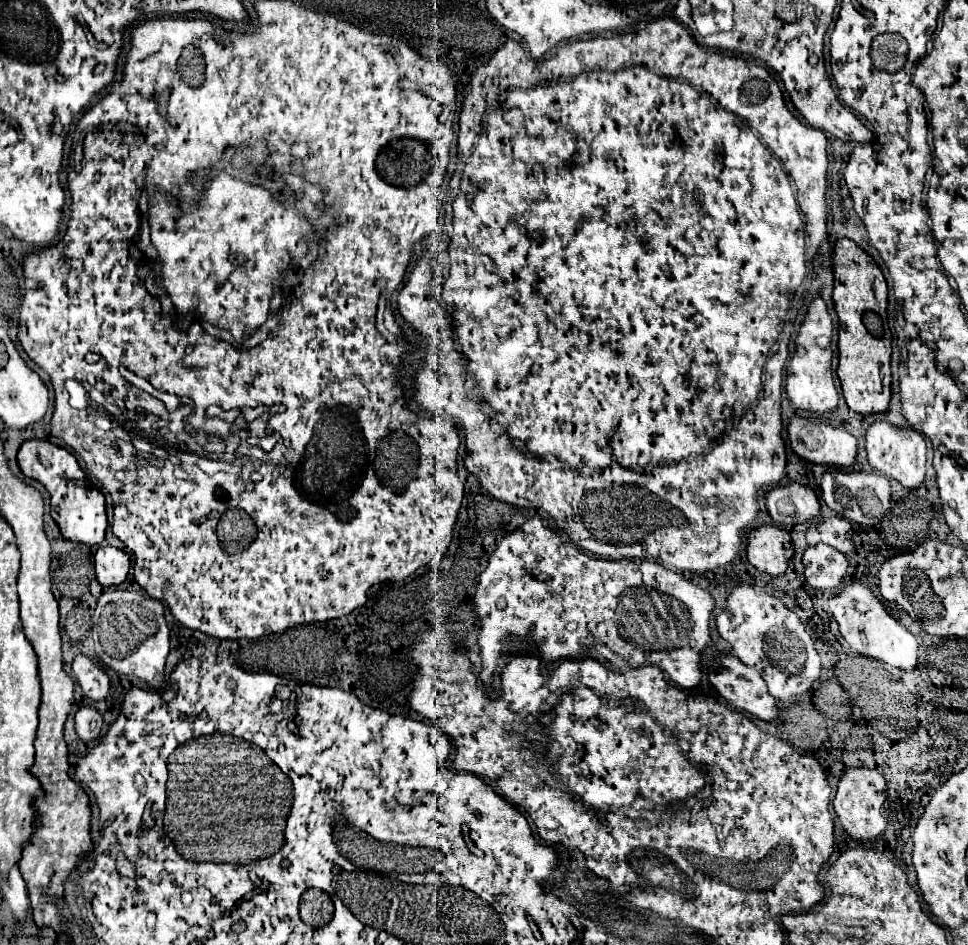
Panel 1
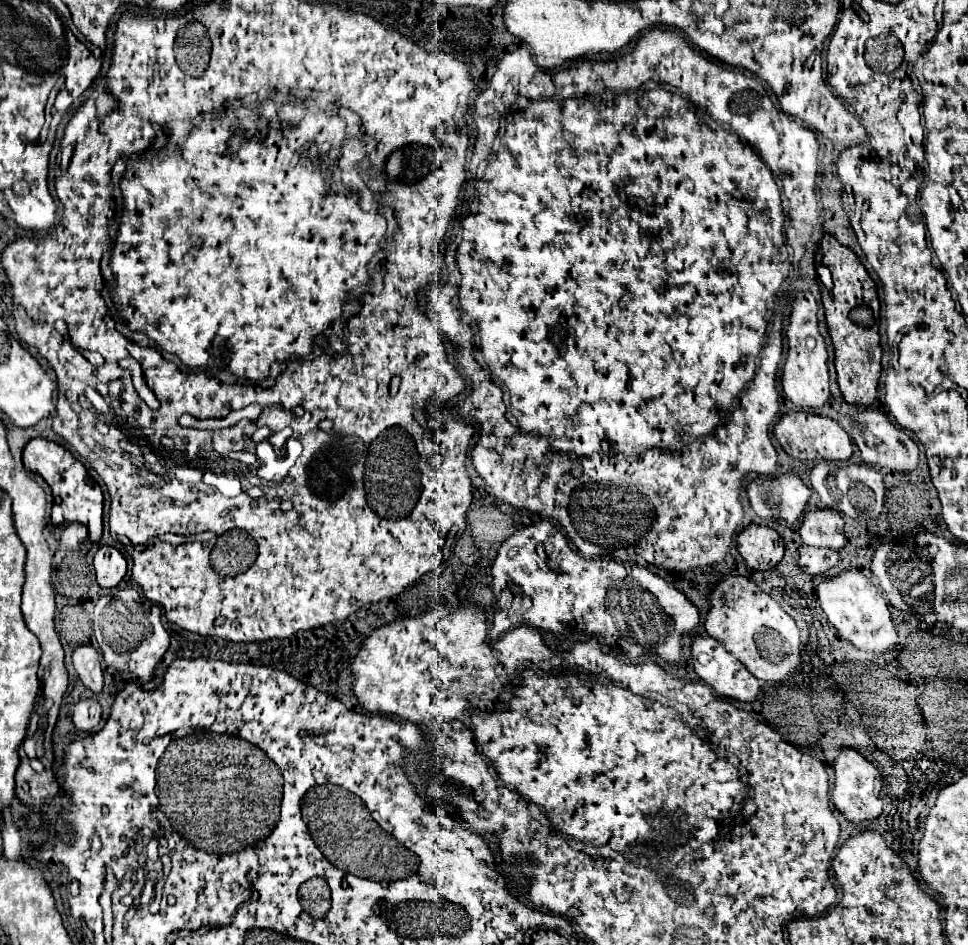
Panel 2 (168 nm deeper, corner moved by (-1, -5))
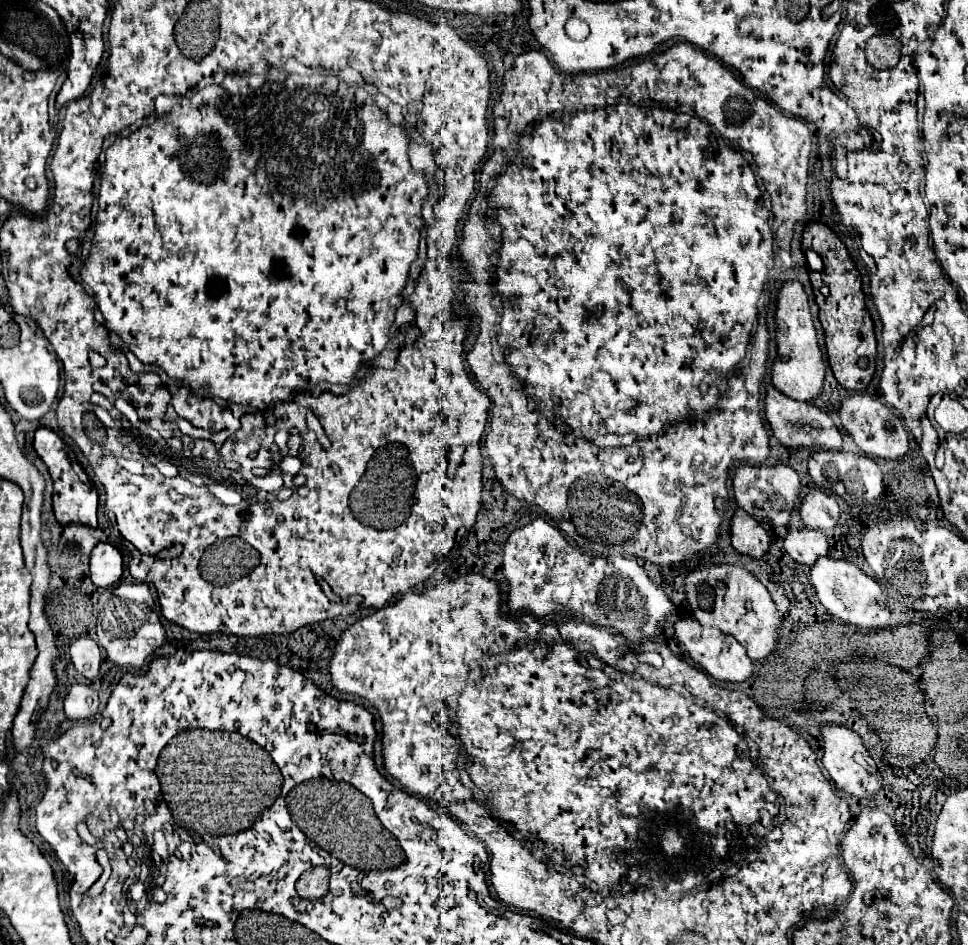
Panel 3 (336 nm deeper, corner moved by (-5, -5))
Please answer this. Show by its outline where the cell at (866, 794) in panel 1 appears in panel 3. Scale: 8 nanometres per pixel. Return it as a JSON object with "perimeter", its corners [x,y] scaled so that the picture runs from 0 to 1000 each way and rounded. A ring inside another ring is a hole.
{"perimeter":[[[849,767],[847,769],[849,782],[851,782],[851,799],[849,799],[849,810],[857,818],[860,826],[864,829],[866,835],[890,846],[890,843],[901,843],[907,839],[911,833],[911,824],[905,812],[905,818],[899,818],[890,807],[903,807],[897,793],[893,790],[890,782],[876,769],[872,767]]]}

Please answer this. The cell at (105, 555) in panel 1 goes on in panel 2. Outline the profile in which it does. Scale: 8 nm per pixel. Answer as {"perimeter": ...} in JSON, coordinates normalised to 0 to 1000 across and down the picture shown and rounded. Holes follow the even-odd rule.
{"perimeter":[[[103,577],[103,581],[97,587],[97,602],[99,602],[99,615],[107,623],[122,621],[122,617],[130,608],[130,592],[124,587],[122,581]]]}

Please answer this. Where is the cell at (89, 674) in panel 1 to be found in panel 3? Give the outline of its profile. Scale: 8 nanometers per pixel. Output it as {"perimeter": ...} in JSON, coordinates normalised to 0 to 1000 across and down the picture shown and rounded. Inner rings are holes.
{"perimeter":[[[83,674],[72,680],[72,697],[76,708],[89,719],[97,721],[101,716],[105,695],[103,695],[101,680],[95,678],[93,674]]]}

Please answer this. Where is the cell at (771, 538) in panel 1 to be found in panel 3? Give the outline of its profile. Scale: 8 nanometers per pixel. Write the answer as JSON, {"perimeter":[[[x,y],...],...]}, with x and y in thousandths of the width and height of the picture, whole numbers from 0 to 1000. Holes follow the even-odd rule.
{"perimeter":[[[760,539],[756,553],[754,553],[754,575],[762,585],[777,587],[777,589],[787,589],[798,570],[795,566],[777,549],[769,539]]]}

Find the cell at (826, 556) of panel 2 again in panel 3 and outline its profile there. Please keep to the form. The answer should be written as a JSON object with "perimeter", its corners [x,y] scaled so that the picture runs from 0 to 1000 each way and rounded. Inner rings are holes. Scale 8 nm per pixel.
{"perimeter":[[[814,560],[810,568],[810,583],[829,598],[839,598],[843,589],[855,587],[855,572],[845,560]]]}

